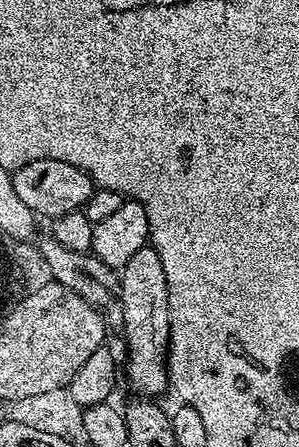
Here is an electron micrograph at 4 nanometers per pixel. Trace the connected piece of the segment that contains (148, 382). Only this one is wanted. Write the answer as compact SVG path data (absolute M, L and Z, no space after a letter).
M153 247L137 250L119 272L119 297L125 310L121 335L127 339L127 380L143 398L159 398L169 388L169 349L171 347L171 311L169 310L169 286L165 282L165 266L161 266L161 254Z

